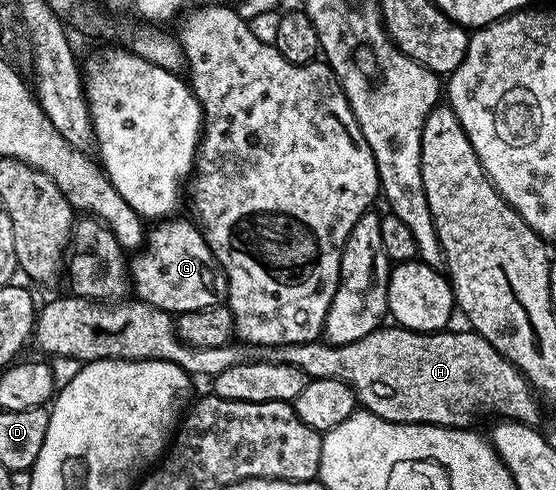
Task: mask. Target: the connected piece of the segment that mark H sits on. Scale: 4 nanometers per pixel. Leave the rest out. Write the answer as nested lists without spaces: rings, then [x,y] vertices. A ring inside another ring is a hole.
[[[65,294],[57,300],[52,300],[48,305],[39,309],[36,326],[34,329],[34,344],[37,344],[43,355],[61,356],[64,360],[76,360],[75,362],[87,362],[90,360],[165,360],[166,362],[174,362],[180,369],[193,378],[199,376],[208,376],[207,378],[215,378],[218,374],[222,374],[222,370],[230,370],[230,366],[238,366],[246,362],[266,362],[267,364],[285,364],[286,366],[294,366],[298,370],[302,370],[304,375],[317,380],[318,378],[334,378],[348,384],[356,391],[356,399],[362,405],[363,411],[373,412],[378,418],[389,420],[390,422],[398,422],[399,424],[437,424],[443,428],[468,428],[471,420],[475,416],[500,416],[501,421],[515,420],[517,424],[539,425],[540,420],[540,404],[537,393],[534,391],[528,379],[518,371],[514,365],[506,359],[502,354],[498,354],[498,350],[494,350],[494,346],[490,346],[490,342],[486,342],[486,338],[482,338],[478,333],[465,330],[465,332],[452,332],[453,330],[445,330],[443,332],[415,332],[409,328],[401,328],[399,326],[381,326],[373,330],[370,334],[366,334],[366,338],[358,338],[358,342],[350,342],[349,344],[329,344],[320,340],[311,340],[308,344],[283,344],[282,346],[262,346],[261,344],[246,344],[240,342],[229,342],[222,346],[210,346],[209,348],[195,348],[189,344],[183,344],[180,341],[180,335],[176,332],[176,322],[173,313],[162,310],[158,306],[150,306],[145,300],[139,298],[125,298],[119,302],[86,302],[80,296]]]

